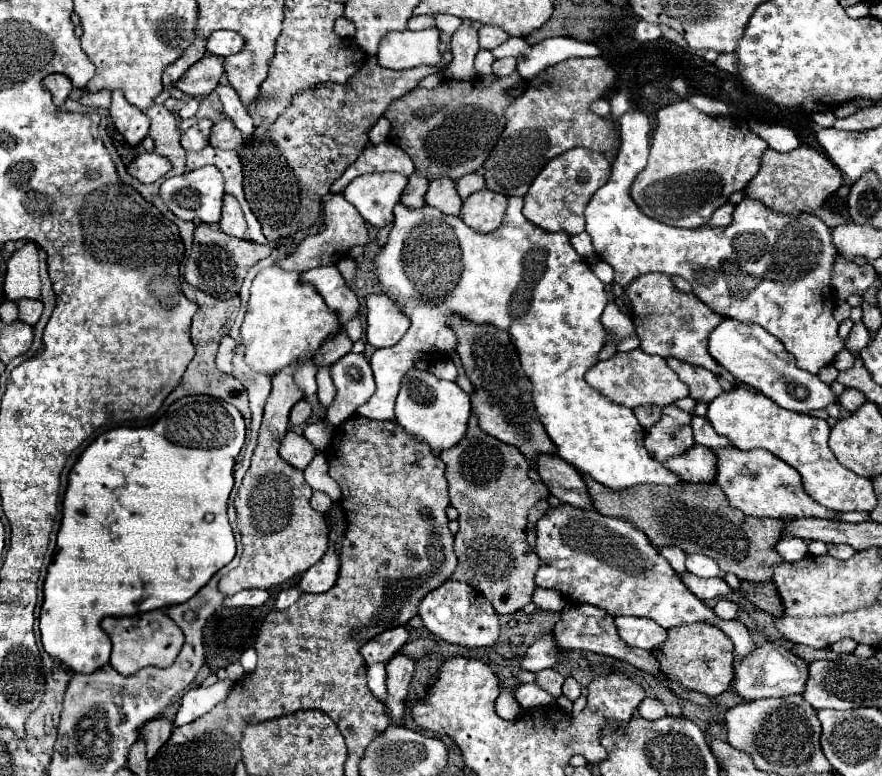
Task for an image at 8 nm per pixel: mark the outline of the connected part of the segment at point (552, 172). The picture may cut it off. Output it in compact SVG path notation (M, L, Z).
M573 148L565 154L553 158L533 180L523 206L523 214L535 226L547 232L565 232L569 236L581 234L585 230L583 210L591 196L607 184L611 176L611 164L603 154L597 154L587 148Z

